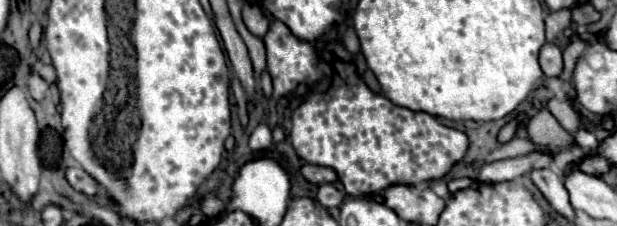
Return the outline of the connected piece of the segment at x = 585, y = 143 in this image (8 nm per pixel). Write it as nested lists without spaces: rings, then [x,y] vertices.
[[[578,128],[574,132],[574,146],[576,146],[574,150],[594,150],[598,146],[598,140],[590,130]]]

